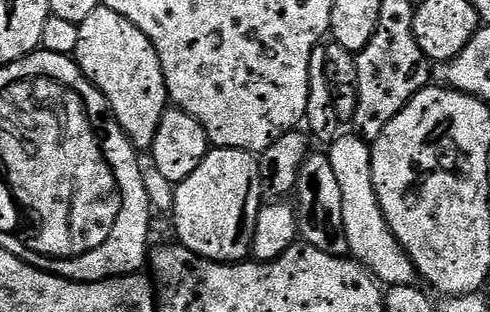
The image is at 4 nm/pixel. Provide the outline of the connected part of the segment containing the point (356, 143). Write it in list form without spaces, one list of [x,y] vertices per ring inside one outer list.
[[[340,134],[329,145],[333,174],[337,174],[337,183],[341,186],[341,210],[351,247],[350,255],[384,285],[415,284],[417,273],[413,262],[379,209],[379,200],[371,181],[371,144],[358,135],[350,135]]]

